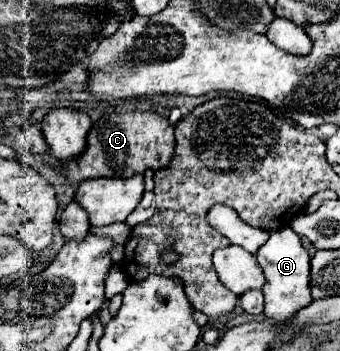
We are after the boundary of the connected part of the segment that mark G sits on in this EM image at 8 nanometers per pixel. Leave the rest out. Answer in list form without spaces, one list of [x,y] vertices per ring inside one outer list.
[[[287,226],[281,230],[273,230],[269,240],[259,248],[255,254],[257,262],[267,278],[263,286],[265,294],[265,310],[263,314],[275,322],[289,320],[299,308],[311,304],[311,290],[309,290],[309,254],[299,242],[299,236]]]

